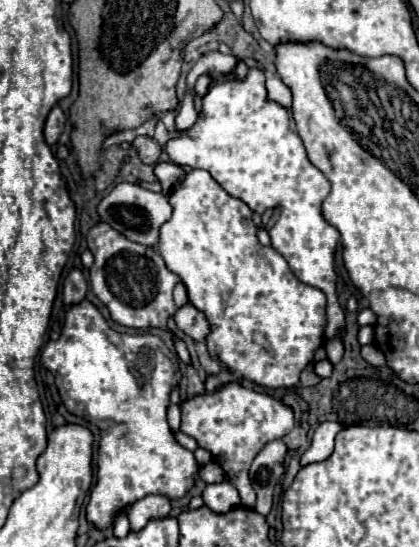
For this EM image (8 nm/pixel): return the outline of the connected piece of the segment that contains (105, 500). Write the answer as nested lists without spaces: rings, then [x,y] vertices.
[[[85,299],[67,311],[63,333],[57,341],[49,341],[43,347],[41,363],[55,375],[55,383],[59,387],[59,395],[65,407],[73,415],[83,415],[89,423],[101,429],[97,485],[93,487],[91,501],[87,505],[87,519],[95,527],[105,529],[113,521],[113,517],[123,511],[125,505],[131,505],[137,499],[143,499],[145,495],[161,493],[171,499],[177,499],[183,497],[193,487],[193,473],[197,471],[193,453],[175,441],[173,431],[167,425],[169,393],[173,387],[177,387],[175,357],[157,335],[121,335],[109,329],[103,315],[95,309],[93,303]]]

